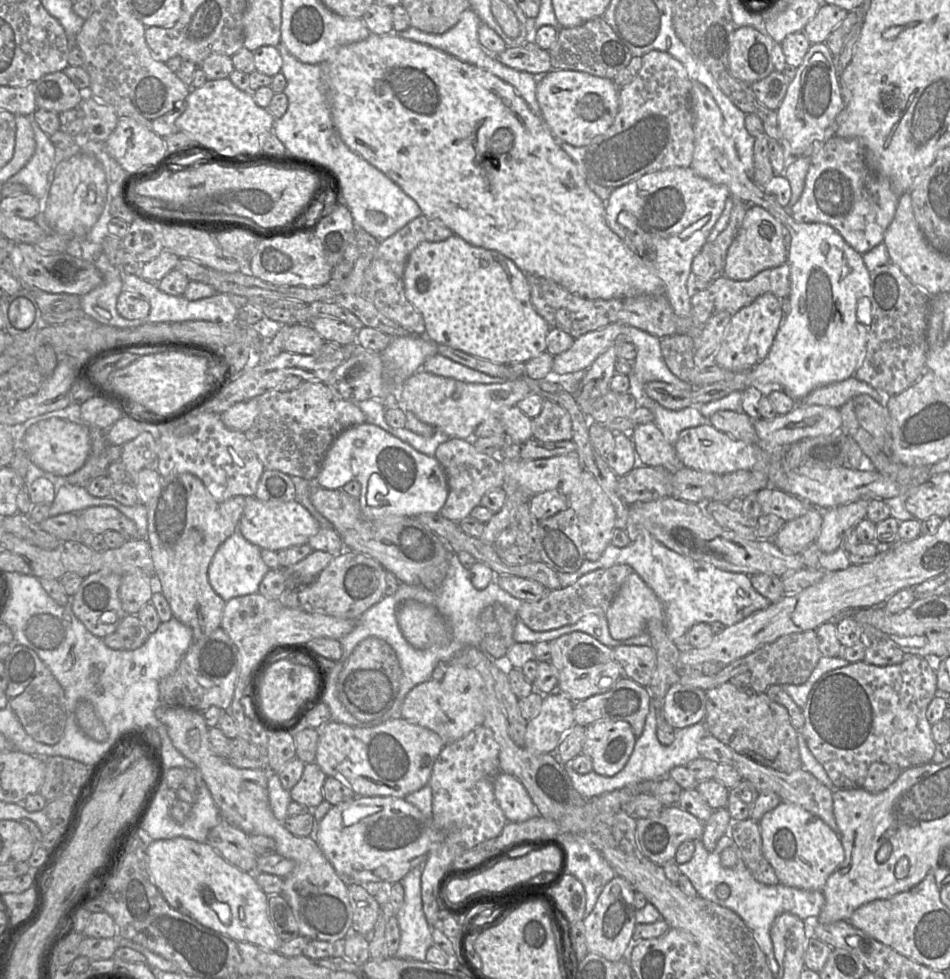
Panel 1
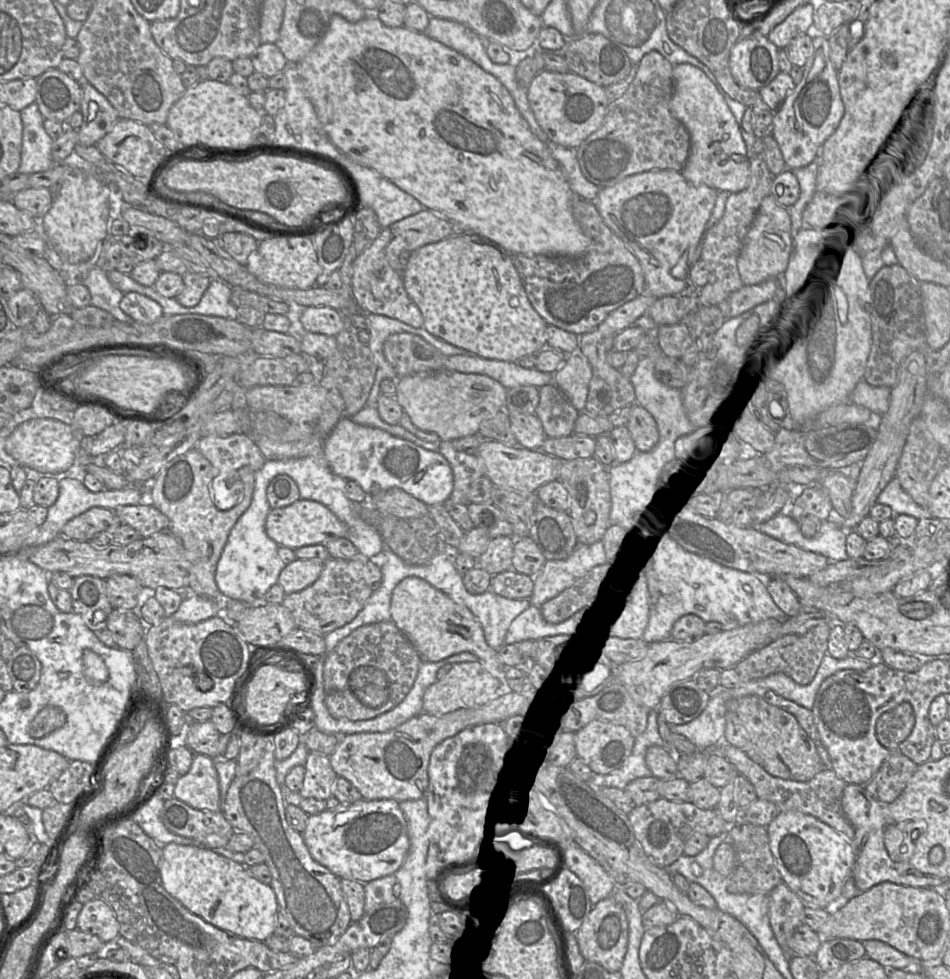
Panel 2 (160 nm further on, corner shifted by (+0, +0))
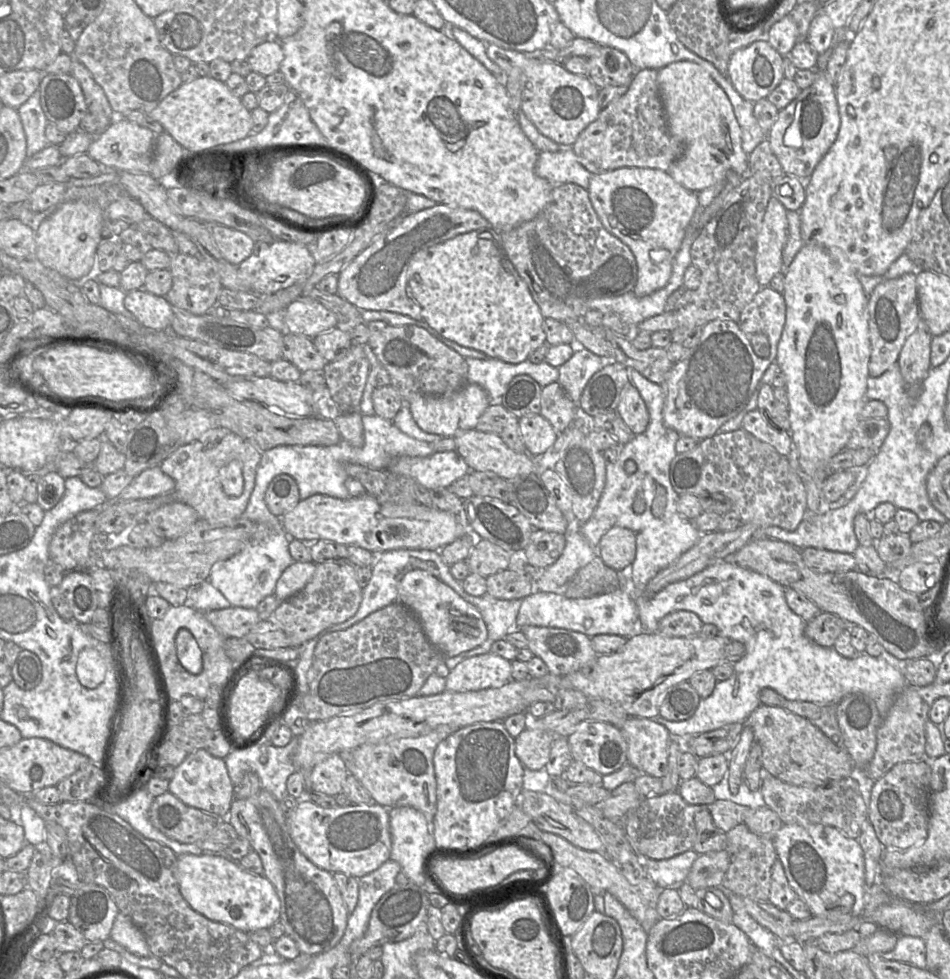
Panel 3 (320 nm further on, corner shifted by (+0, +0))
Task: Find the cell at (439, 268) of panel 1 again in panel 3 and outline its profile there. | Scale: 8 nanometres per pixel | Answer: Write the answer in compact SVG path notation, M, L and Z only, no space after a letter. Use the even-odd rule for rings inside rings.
M487 227L456 237L418 252L408 267L411 297L420 306L422 320L443 337L463 347L509 364L519 364L546 343L544 317L527 284L507 258L501 231Z

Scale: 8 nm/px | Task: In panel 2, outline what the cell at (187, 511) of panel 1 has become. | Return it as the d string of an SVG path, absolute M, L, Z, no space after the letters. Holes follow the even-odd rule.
M196 448L188 450L165 464L155 479L150 483L152 505L168 517L169 531L180 538L186 551L186 559L190 562L189 588L193 594L200 595L221 603L221 614L225 611L225 601L229 599L217 587L215 573L217 563L228 540L229 533L240 516L248 509L254 493L255 476L249 466L238 470L244 485L242 500L229 510L219 510L212 499L213 466Z

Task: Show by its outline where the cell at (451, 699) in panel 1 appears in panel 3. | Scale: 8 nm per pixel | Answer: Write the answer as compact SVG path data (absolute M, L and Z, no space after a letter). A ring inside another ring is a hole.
M488 652L465 658L446 677L445 691L468 692L500 688L511 678L511 661Z

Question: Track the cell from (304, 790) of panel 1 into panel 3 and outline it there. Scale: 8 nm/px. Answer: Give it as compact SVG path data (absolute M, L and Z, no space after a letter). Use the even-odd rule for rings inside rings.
M330 754L319 761L311 771L311 791L336 796L342 793L349 771L339 754Z

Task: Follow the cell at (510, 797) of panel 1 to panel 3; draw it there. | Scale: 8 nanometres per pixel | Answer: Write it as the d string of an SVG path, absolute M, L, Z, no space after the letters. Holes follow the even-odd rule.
M522 789L519 795L518 805L526 813L531 821L542 831L556 834L572 845L587 850L604 854L604 845L595 829L582 818L578 817L570 807L559 803L552 796L544 792L536 792Z

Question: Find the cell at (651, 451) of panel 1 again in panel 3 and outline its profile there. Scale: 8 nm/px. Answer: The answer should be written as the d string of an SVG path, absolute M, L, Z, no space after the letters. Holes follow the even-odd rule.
M631 382L623 388L616 412L632 435L642 434L647 429L650 420L647 407Z

